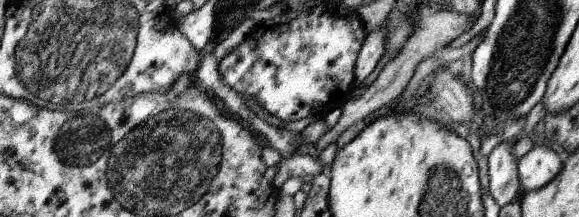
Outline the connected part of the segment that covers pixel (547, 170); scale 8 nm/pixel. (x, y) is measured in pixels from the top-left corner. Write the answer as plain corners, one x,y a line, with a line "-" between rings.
542,145
533,147
517,161
517,172
522,190
539,190
552,182
563,170
563,159
554,150

